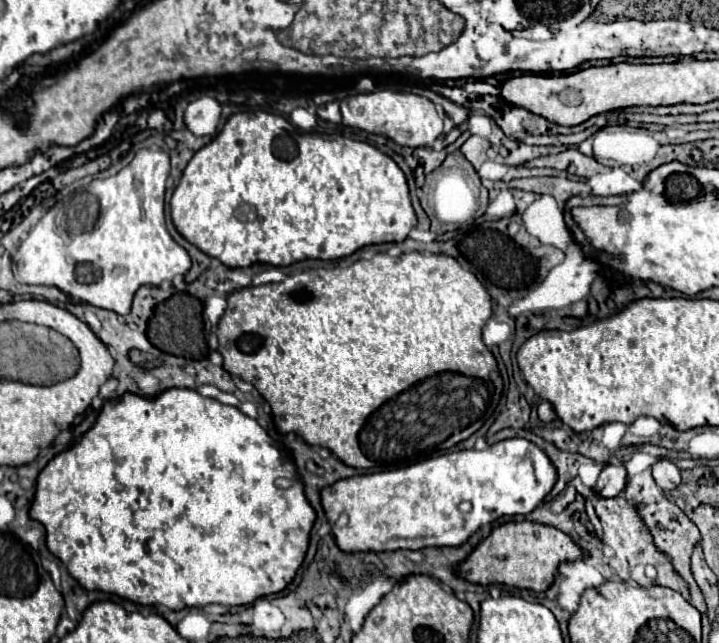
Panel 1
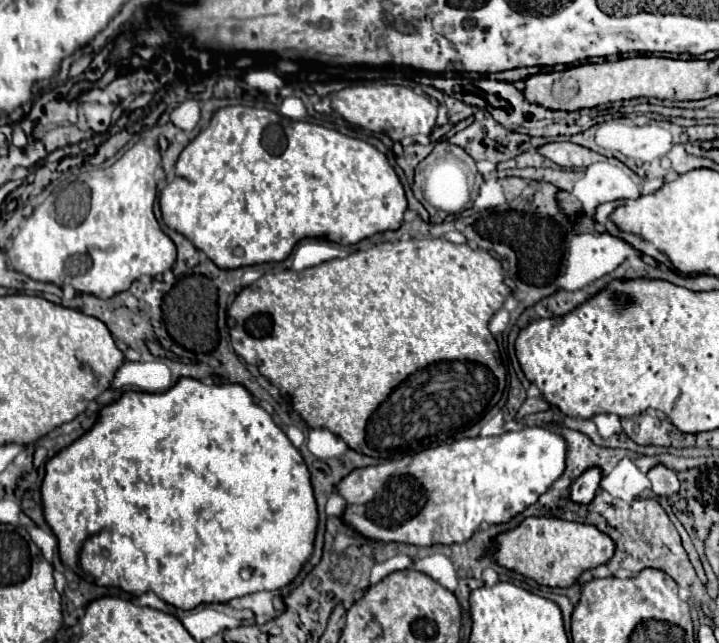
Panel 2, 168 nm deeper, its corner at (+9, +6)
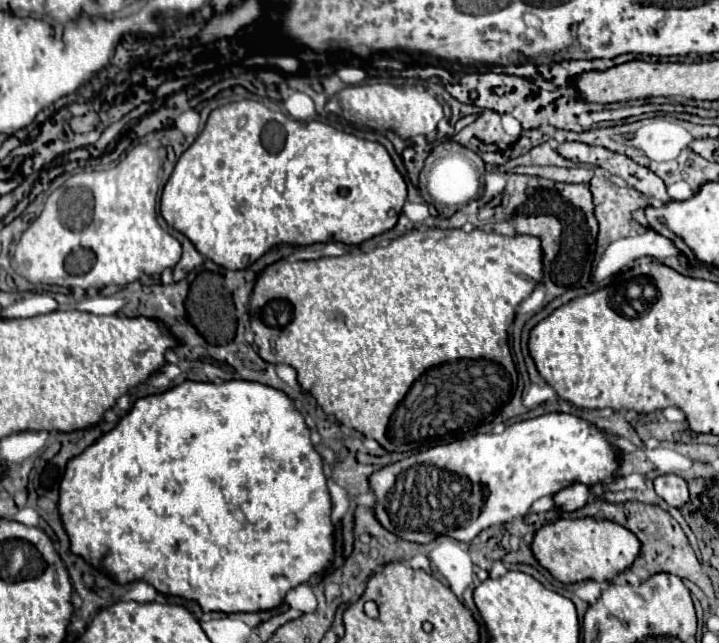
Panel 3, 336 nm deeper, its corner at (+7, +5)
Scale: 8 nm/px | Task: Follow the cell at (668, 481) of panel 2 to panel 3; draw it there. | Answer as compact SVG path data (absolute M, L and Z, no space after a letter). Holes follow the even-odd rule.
M661 475L653 483L655 483L657 495L663 497L667 501L667 505L679 509L689 501L687 481L683 477L679 477L679 475Z

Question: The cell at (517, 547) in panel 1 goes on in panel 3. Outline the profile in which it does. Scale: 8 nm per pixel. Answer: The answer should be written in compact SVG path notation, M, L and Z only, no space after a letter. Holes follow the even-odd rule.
M585 517L559 519L541 527L535 533L531 549L539 563L549 569L549 573L561 583L577 583L585 579L605 583L631 567L631 563L639 557L641 543L639 539L635 539L633 531L627 531L627 527L619 523L599 517Z

